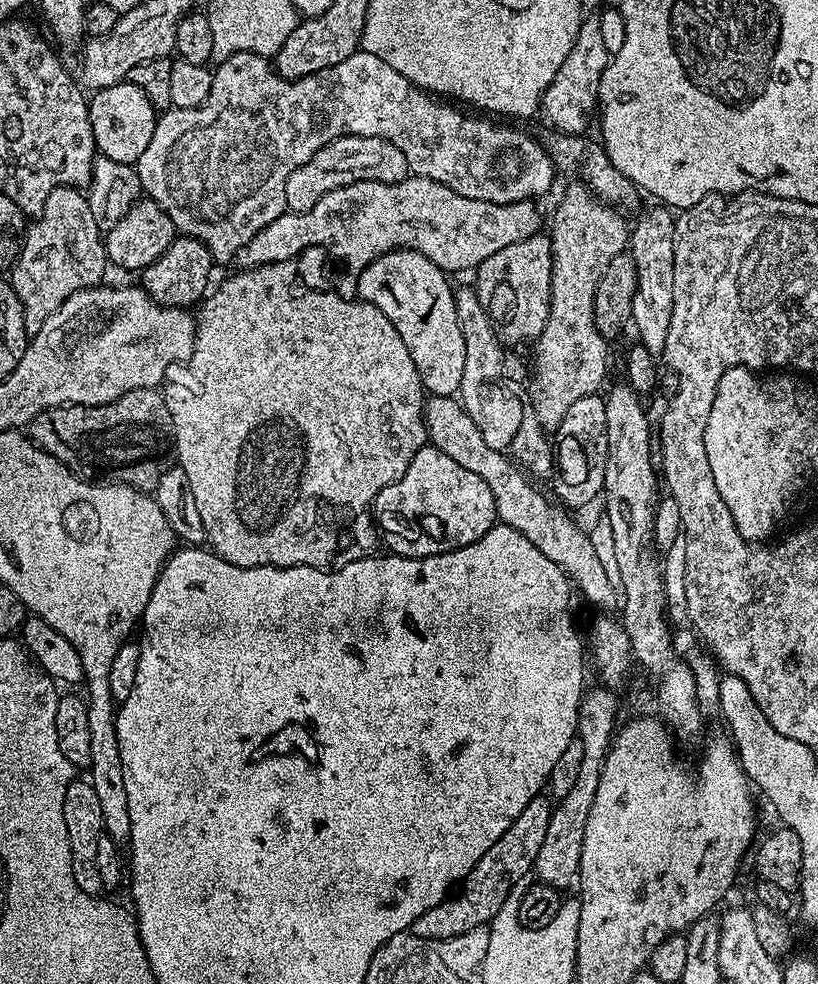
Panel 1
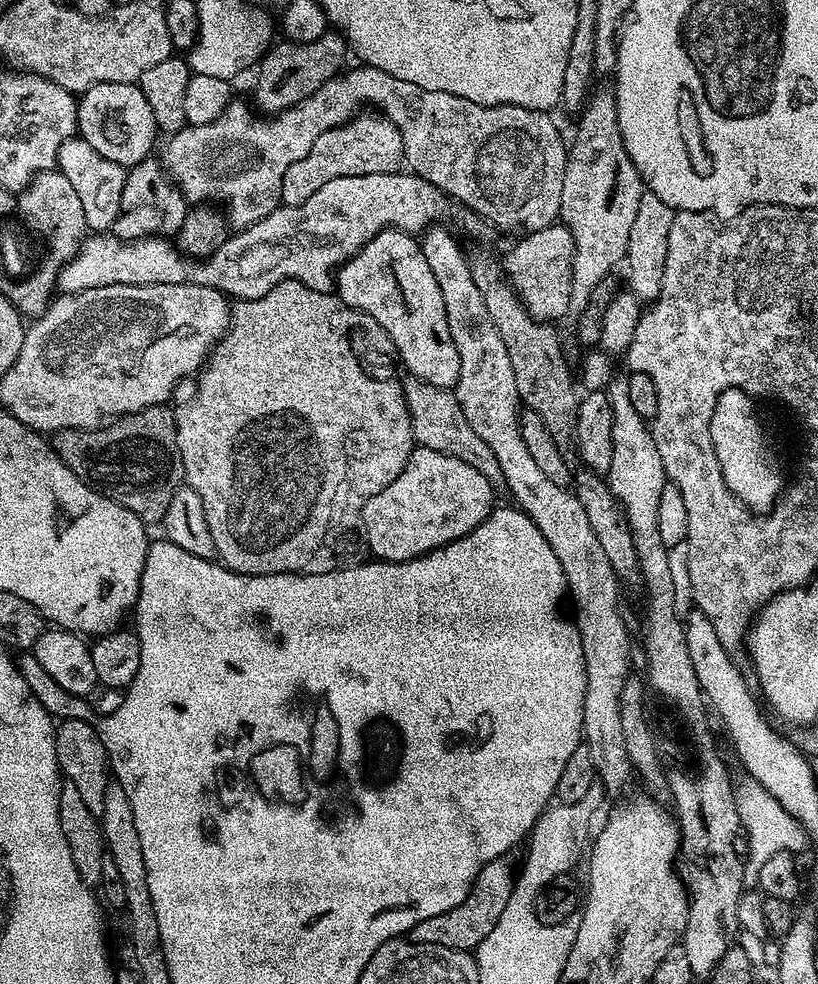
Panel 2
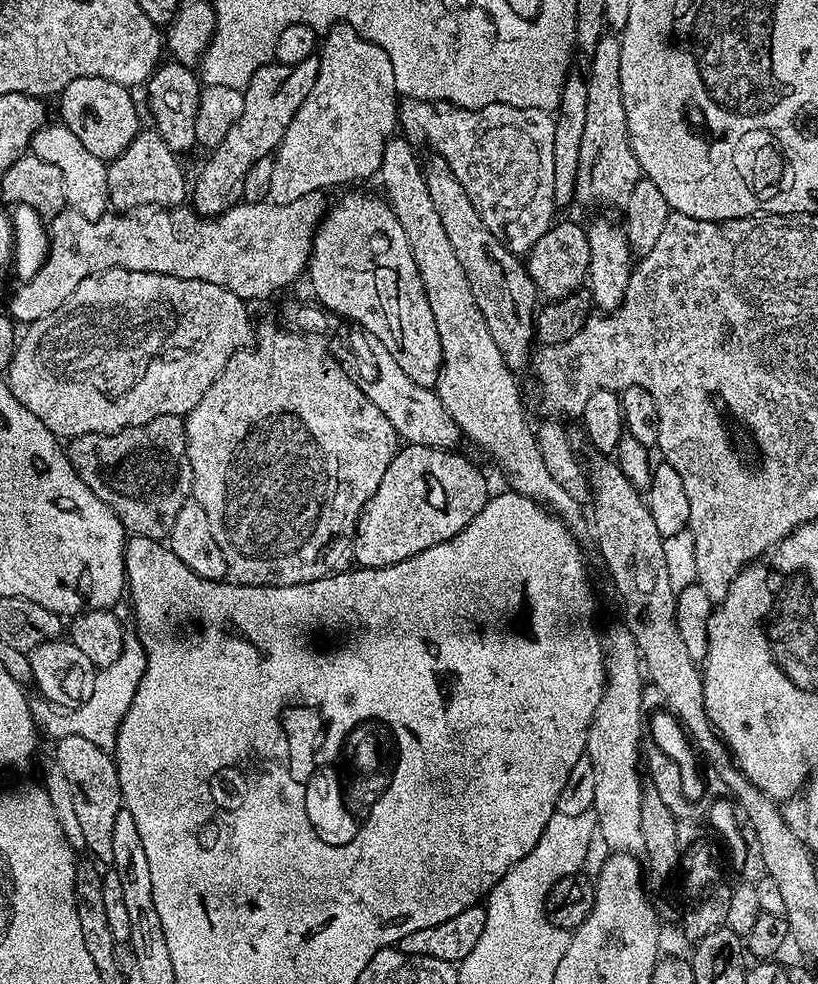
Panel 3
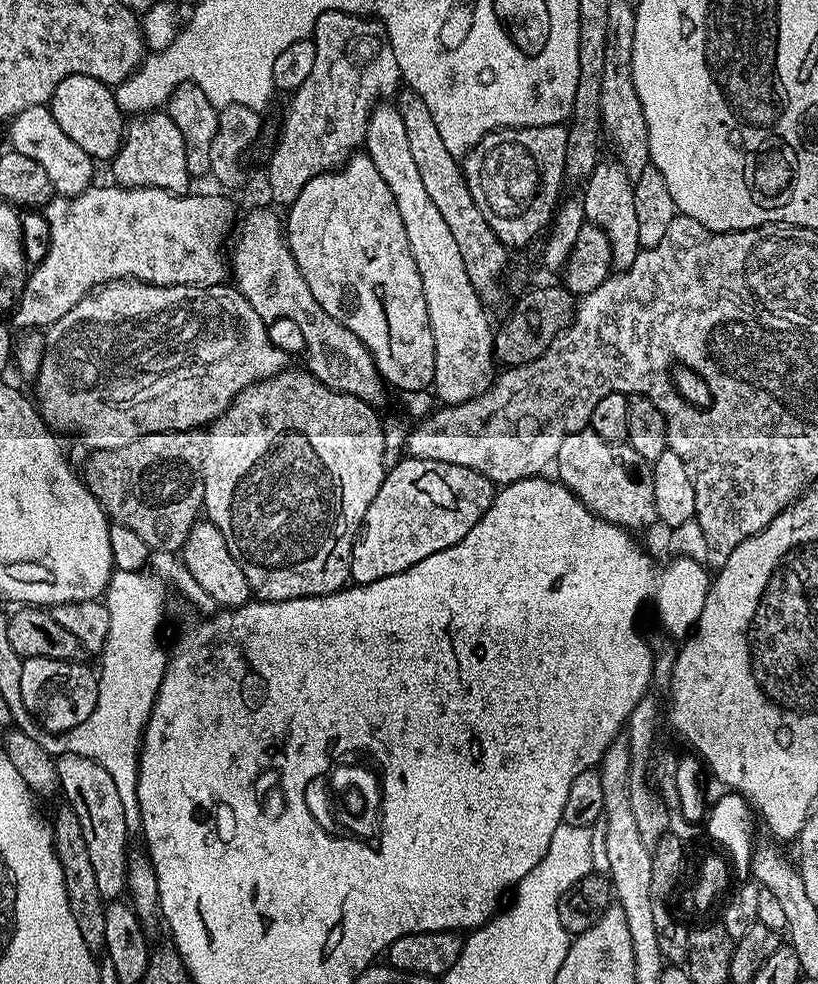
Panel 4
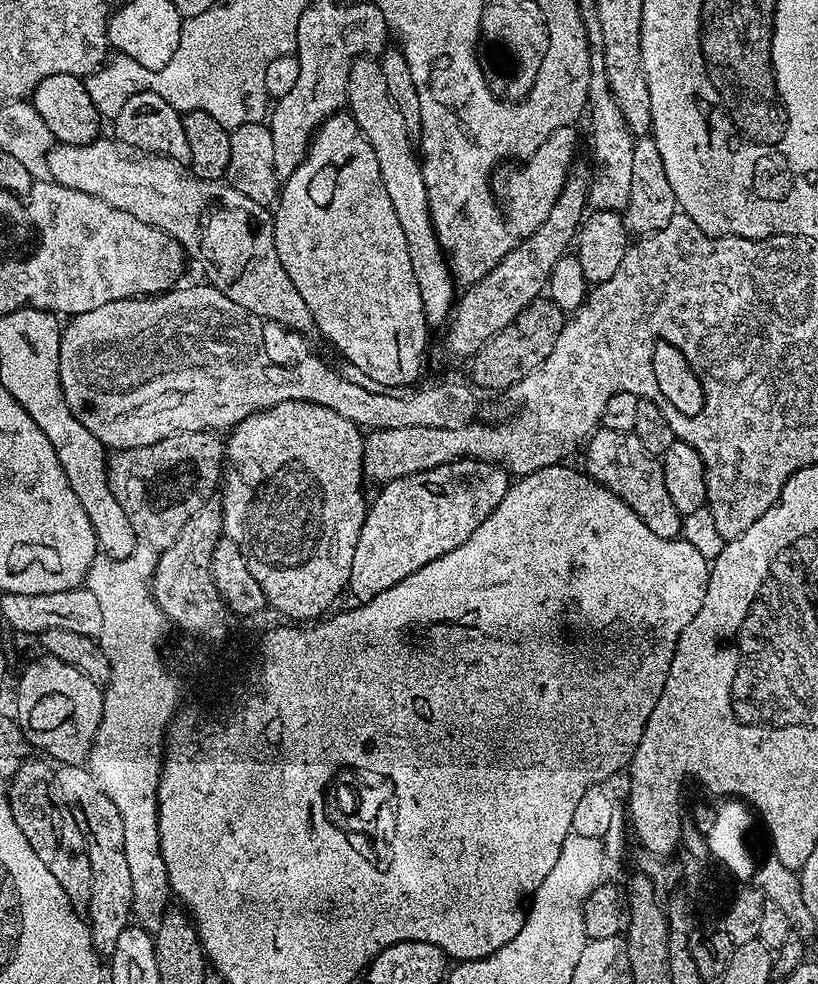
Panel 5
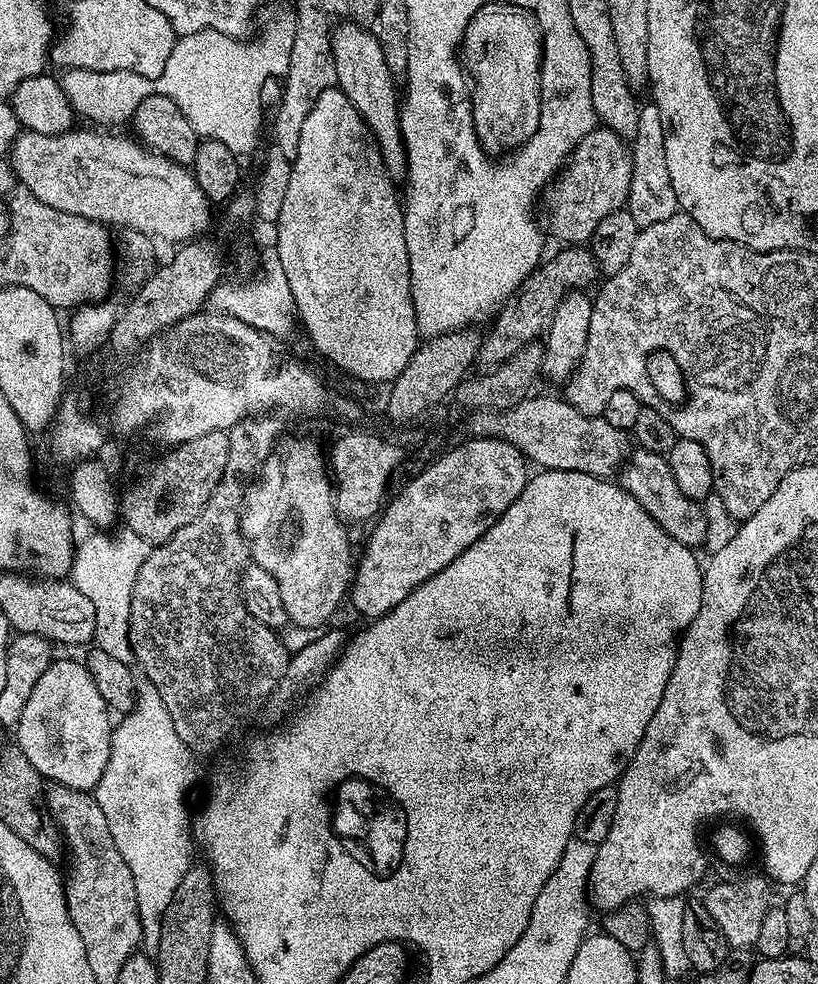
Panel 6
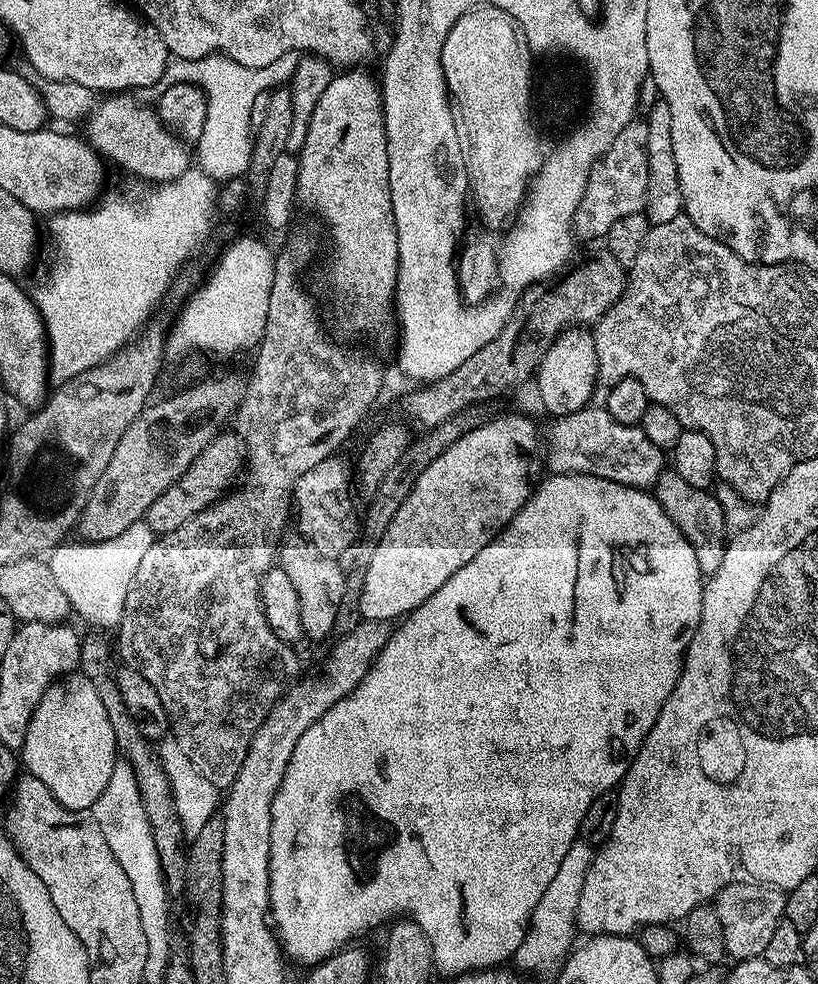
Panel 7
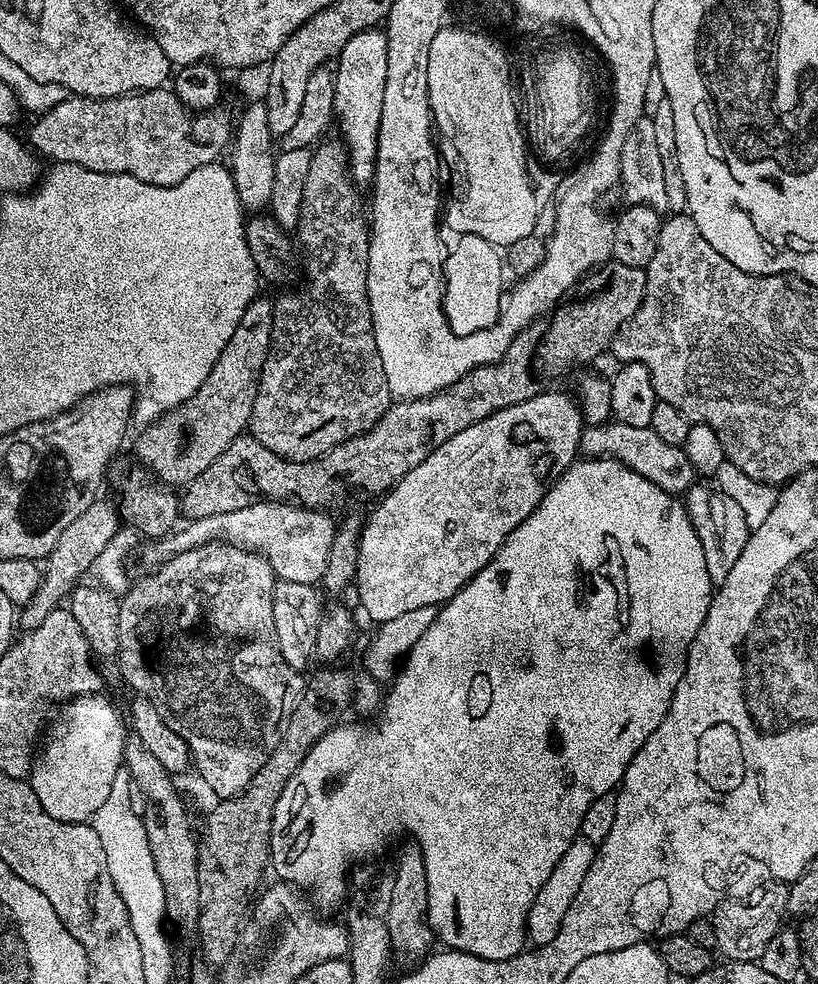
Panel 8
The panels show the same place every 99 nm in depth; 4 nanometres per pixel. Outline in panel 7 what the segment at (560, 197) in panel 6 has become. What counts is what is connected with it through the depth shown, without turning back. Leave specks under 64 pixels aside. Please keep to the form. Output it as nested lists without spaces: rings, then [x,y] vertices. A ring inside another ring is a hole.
[[[634,118],[614,138],[606,154],[587,169],[580,205],[572,218],[572,231],[579,239],[580,236],[584,240],[607,237],[610,226],[618,222],[618,218],[644,211],[646,178],[649,174],[649,160],[645,152],[647,124],[643,119]]]

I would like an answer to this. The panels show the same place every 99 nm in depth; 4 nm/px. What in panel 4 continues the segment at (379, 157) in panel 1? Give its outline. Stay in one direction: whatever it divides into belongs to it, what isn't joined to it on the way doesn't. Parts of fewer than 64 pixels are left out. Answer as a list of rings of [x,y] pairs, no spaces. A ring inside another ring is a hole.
[[[327,12],[318,18],[311,39],[314,42],[314,66],[310,69],[306,82],[302,82],[302,86],[291,93],[292,105],[284,116],[276,149],[268,160],[268,188],[272,191],[273,198],[283,206],[294,203],[302,186],[306,186],[310,178],[341,167],[363,145],[373,108],[385,98],[395,97],[402,87],[398,58],[394,58],[394,50],[388,41],[384,25],[379,21],[353,16],[349,12]]]

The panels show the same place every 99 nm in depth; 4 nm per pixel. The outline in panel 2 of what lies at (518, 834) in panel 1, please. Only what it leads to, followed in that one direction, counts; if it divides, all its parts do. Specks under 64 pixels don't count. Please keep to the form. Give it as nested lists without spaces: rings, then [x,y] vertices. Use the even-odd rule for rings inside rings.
[[[501,858],[499,860],[495,860],[494,862],[490,862],[486,866],[482,866],[482,870],[478,874],[478,878],[472,884],[472,889],[470,890],[470,894],[466,894],[466,898],[464,899],[457,908],[454,910],[446,910],[442,914],[434,914],[434,918],[426,918],[426,922],[418,922],[407,932],[407,939],[413,940],[414,942],[418,942],[419,944],[429,944],[430,946],[446,946],[447,948],[453,948],[454,950],[462,950],[463,952],[474,950],[482,941],[486,938],[486,934],[490,934],[490,930],[494,930],[494,925],[497,924],[498,918],[502,918],[502,910],[506,910],[506,902],[510,902],[510,894],[514,890],[514,886],[516,885],[516,877],[517,873],[514,871],[514,864],[512,868],[511,859]]]

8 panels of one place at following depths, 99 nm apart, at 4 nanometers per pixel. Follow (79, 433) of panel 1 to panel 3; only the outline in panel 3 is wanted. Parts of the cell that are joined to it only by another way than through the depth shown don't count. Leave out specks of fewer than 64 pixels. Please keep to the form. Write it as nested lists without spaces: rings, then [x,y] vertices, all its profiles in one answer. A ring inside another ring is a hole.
[[[159,416],[142,426],[123,428],[122,431],[112,432],[108,436],[103,436],[102,434],[74,436],[67,441],[66,451],[68,460],[74,466],[78,478],[82,478],[82,482],[86,482],[86,486],[90,486],[90,490],[94,490],[94,494],[98,494],[98,498],[102,498],[102,502],[106,502],[106,506],[110,506],[110,510],[114,510],[114,514],[122,522],[125,533],[161,542],[167,541],[171,537],[174,518],[178,518],[178,510],[182,510],[182,506],[192,496],[192,471],[190,470],[190,462],[186,458],[188,455],[188,440],[184,437],[184,420],[181,417]]]

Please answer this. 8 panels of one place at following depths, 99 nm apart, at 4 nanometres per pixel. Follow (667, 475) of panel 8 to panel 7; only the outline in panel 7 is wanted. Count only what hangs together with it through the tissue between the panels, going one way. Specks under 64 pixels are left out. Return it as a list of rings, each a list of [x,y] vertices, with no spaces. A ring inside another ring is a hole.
[[[589,406],[577,412],[566,412],[555,417],[546,436],[546,464],[556,474],[586,474],[606,478],[610,482],[625,484],[631,488],[651,489],[666,471],[666,452],[646,438],[646,434],[635,424],[618,422],[607,407]]]

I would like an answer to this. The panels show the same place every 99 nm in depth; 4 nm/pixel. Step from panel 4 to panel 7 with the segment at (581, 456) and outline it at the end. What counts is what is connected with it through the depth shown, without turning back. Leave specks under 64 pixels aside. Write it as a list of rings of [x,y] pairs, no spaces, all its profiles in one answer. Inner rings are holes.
[[[666,470],[654,485],[656,501],[666,510],[666,514],[682,530],[682,534],[694,546],[694,554],[698,554],[698,566],[705,577],[714,575],[718,566],[722,566],[724,549],[726,547],[726,525],[724,511],[718,498],[706,488],[690,486],[686,478],[679,476],[675,470]]]

